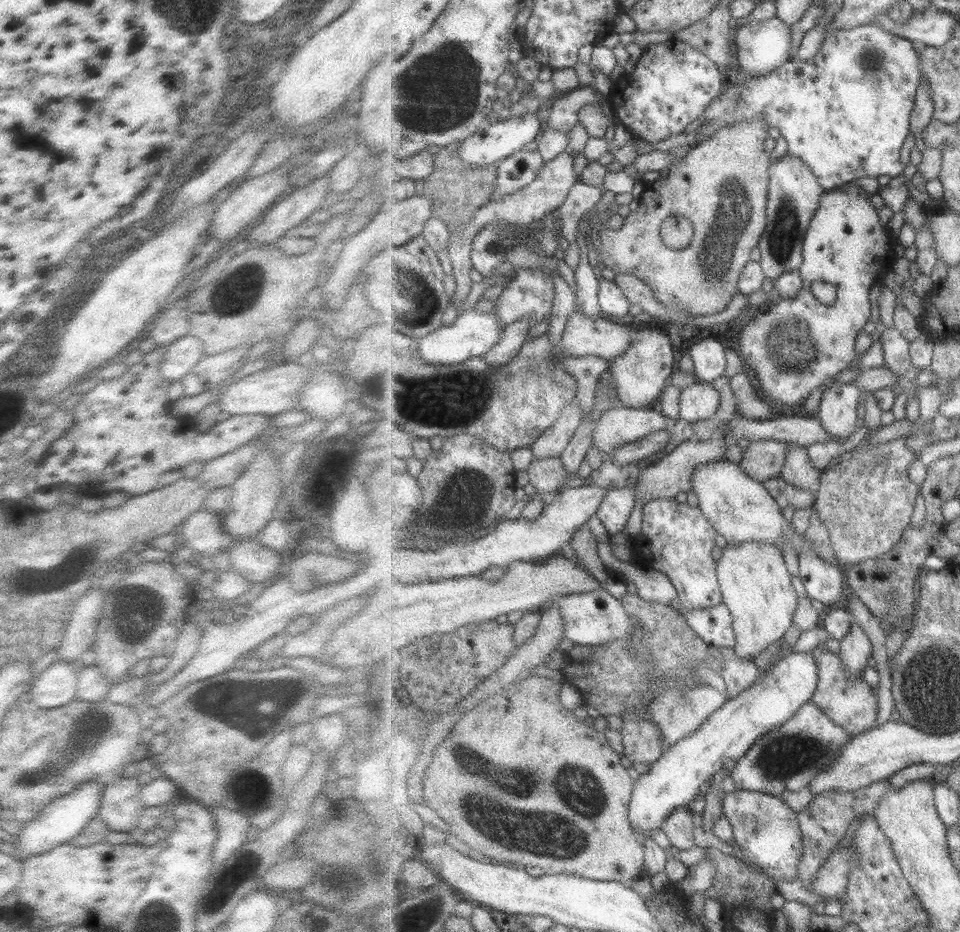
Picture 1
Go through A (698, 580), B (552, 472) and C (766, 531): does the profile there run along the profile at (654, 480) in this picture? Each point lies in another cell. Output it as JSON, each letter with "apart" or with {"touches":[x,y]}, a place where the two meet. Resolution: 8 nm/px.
{"A":{"touches":[657,498]},"B":"apart","C":{"touches":[698,465]}}

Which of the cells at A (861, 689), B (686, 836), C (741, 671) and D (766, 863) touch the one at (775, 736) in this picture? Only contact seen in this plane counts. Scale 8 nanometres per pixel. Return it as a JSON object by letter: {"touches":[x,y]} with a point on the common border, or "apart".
{"A":{"touches":[831,719]},"B":"apart","C":"apart","D":{"touches":[759,791]}}

